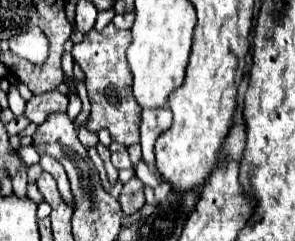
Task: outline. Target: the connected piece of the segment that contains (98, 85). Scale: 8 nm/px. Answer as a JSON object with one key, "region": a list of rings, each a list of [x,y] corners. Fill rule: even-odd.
{"region":[[[108,24],[102,32],[96,28],[86,32],[84,40],[72,48],[74,62],[80,64],[86,74],[86,90],[92,104],[86,128],[90,132],[100,132],[106,128],[112,140],[124,146],[136,144],[140,140],[140,106],[132,96],[132,74],[126,62],[126,50],[130,44],[130,30],[120,30],[114,24]]]}

